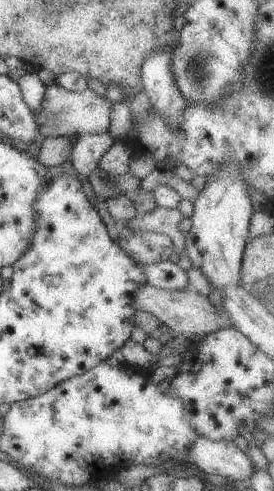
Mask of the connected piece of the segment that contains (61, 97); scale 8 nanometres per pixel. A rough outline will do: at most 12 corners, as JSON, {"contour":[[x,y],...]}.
{"contour":[[46,86],[40,134],[108,132],[112,103],[87,88]]}

